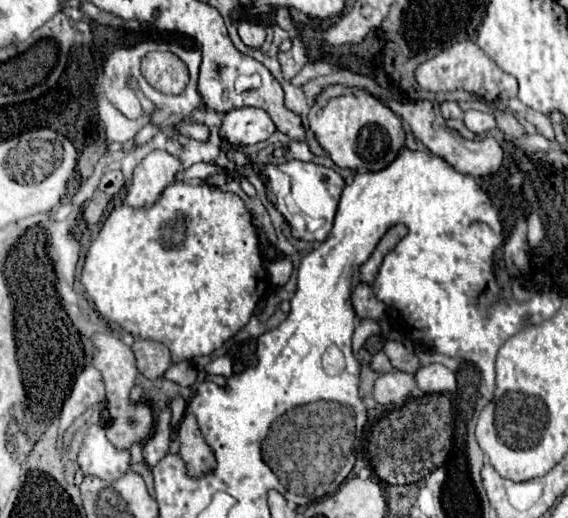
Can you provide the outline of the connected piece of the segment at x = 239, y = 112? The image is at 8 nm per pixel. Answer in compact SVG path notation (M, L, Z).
M237 108L225 114L221 136L235 146L249 146L267 140L275 132L271 116L261 108Z

